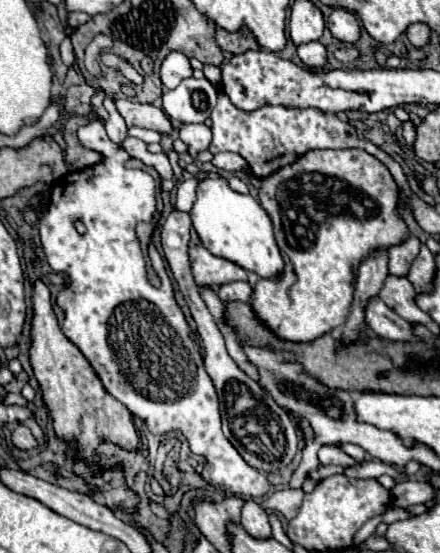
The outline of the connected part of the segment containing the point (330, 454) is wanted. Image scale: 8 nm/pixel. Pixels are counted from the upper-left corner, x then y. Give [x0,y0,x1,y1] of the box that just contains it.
[318,446,356,468]

